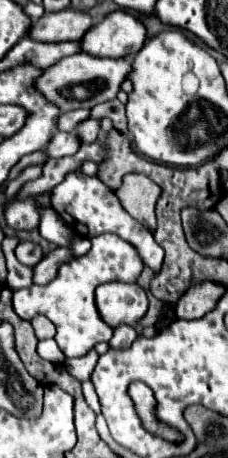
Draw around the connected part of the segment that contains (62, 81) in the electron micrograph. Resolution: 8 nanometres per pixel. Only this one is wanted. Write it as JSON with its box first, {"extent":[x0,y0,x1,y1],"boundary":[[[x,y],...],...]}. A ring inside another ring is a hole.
{"extent":[38,53,132,111],"boundary":[[[76,53],[72,57],[64,57],[60,63],[46,69],[46,73],[38,79],[38,89],[44,93],[44,97],[60,107],[60,111],[72,111],[72,109],[92,109],[98,103],[110,101],[118,95],[120,85],[128,79],[132,73],[132,61],[128,57],[108,59],[108,57],[94,57],[88,53]],[[86,85],[86,99],[76,97],[76,89]]]}

